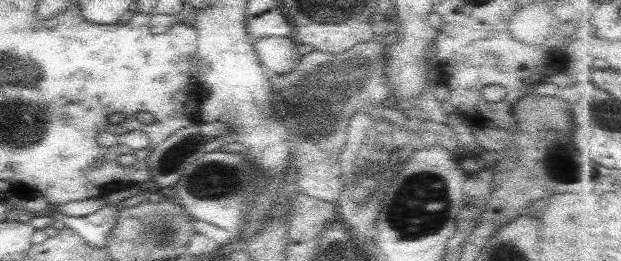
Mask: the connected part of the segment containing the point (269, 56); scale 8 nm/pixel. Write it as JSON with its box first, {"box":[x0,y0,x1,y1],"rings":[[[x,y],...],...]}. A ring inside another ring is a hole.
{"box":[254,36,303,75],"rings":[[[268,36],[256,39],[254,44],[264,69],[270,75],[287,74],[295,70],[303,58],[298,50],[300,45],[291,36]]]}

